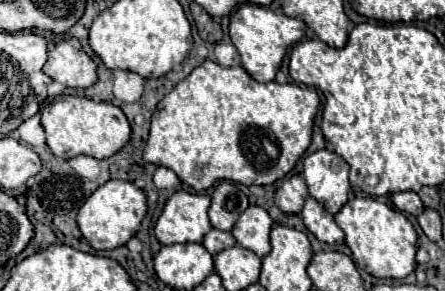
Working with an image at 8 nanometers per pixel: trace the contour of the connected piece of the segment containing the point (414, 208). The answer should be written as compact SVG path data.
M395 192L395 194L391 196L391 200L393 200L395 208L397 208L399 212L405 212L405 214L419 216L419 214L425 210L421 198L419 198L415 192Z

